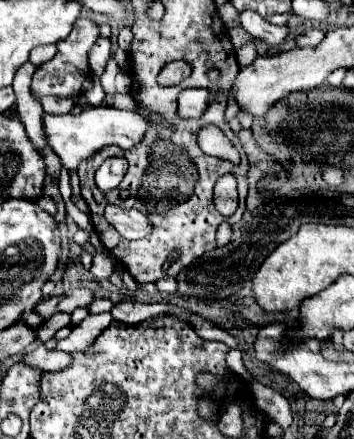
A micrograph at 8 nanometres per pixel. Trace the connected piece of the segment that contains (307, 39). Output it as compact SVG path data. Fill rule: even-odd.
M318 29L307 30L296 43L298 47L316 47L324 38L325 32Z

